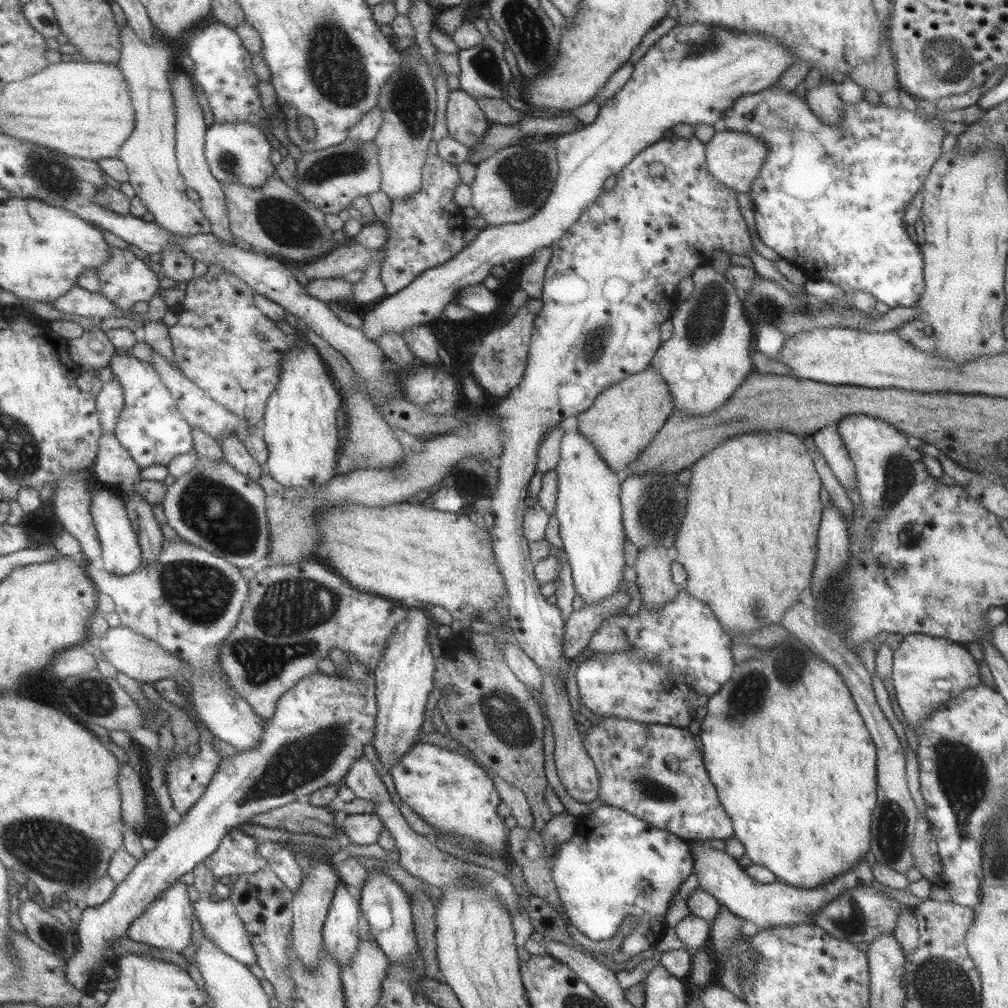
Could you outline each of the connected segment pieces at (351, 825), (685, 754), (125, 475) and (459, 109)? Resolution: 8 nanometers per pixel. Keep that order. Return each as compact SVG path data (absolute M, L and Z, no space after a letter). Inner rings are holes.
M375 814L341 815L339 830L353 845L375 844L383 831L383 824Z
M616 716L597 717L601 720L586 730L582 743L599 775L599 800L689 843L733 837L733 824L719 803L702 752L687 727L643 724ZM667 756L677 760L675 770L669 768Z
M108 432L103 433L94 472L97 478L107 484L126 485L136 480L140 471L129 454L119 445L117 439Z
M458 88L448 94L446 101L447 134L467 147L476 148L488 129L487 119L476 99Z

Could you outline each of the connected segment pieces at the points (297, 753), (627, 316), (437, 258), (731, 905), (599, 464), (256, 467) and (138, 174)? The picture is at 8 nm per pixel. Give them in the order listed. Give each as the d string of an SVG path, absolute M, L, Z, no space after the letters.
M348 654L347 669L337 667L335 676L320 672L302 678L293 688L277 699L272 718L265 720L262 741L254 748L238 752L232 757L223 757L215 774L209 780L207 789L187 813L180 818L174 828L167 827L156 840L155 848L137 861L131 872L116 885L112 895L99 906L87 906L82 914L77 935L79 936L78 953L66 964L66 976L75 988L85 990L91 982L93 968L102 960L108 961L106 950L125 936L133 923L131 918L144 912L149 904L171 888L185 873L191 873L194 866L207 859L218 848L221 839L234 827L249 822L255 815L294 802L300 796L311 795L315 790L341 782L349 765L359 755L363 755L363 745L370 744L373 738L376 715L374 673L365 670L352 654Z
M691 135L689 138L672 137L670 140L659 139L651 146L644 148L639 154L636 154L624 167L619 174L615 176L616 183L611 191L602 191L595 200L579 215L578 221L569 226L565 230L565 234L553 242L549 248L552 250L551 258L544 270L544 279L542 282L542 295L540 300L543 303L541 310L536 314L533 320L533 329L531 329L530 344L527 354L527 362L521 383L512 389L505 396L505 400L498 405L496 413L498 414L499 424L501 425L501 455L496 461L498 470L498 481L494 493L490 496L491 503L484 513L480 515L478 521L483 525L492 538L492 551L495 557L496 565L501 571L503 577L503 586L507 595L508 620L506 624L511 629L512 641L538 666L540 670L546 670L549 674L554 674L558 680L562 680L565 684L567 672L569 672L569 660L562 653L562 642L564 633L564 624L559 609L545 601L539 593L539 586L534 575L534 564L531 561L528 541L522 533L522 514L526 509L525 497L527 494L527 485L529 479L535 470L535 461L537 458L537 446L543 438L545 431L552 429L557 423L569 416L577 416L580 412L587 410L593 404L595 397L601 391L605 390L613 384L619 383L621 380L630 375L639 373L650 364L653 354L661 346L660 327L661 324L670 320L670 316L679 302L677 284L681 278L690 276L690 274L699 265L710 263L713 255L718 251L726 252L728 255L737 254L737 256L748 256L749 252L756 252L751 241L751 234L747 229L746 222L737 206L737 195L734 190L728 186L722 185L716 178L709 174L705 155L704 144L696 137Z
M429 154L422 166L421 188L403 200L392 200L389 218L383 222L389 231L389 238L382 247L384 260L379 271L384 292L395 294L419 276L423 269L449 261L466 245L463 234L471 214L453 201L453 190L459 183L456 165Z
M705 846L694 848L693 870L698 878L698 886L703 887L713 898L718 899L725 908L742 920L751 922L758 931L777 927L812 924L813 917L828 902L845 892L848 888L869 886L874 881L872 870L865 860L859 861L851 871L836 876L833 880L820 884L815 888L793 888L783 882L769 884L752 879L734 860L721 850L717 851Z
M576 429L566 430L559 443L559 462L556 464L557 494L554 514L559 522L558 535L562 540L563 552L568 562L574 592L579 594L584 604L594 604L606 596L617 593L619 584L623 579L623 540L625 540L624 527L621 520L621 507L619 500L620 481L619 474L613 472L605 461L599 457L599 451L583 439Z
M234 434L219 441L224 461L232 466L239 474L243 474L253 482L258 482L262 473L261 465L246 452L241 441Z
M128 26L123 27L119 33L122 50L118 66L122 75L130 86L130 99L132 100L133 112L136 113L136 124L128 140L120 146L117 158L121 159L128 170L128 182L132 186L137 198L145 205L145 208L152 214L153 222L172 232L174 236L193 236L194 234L207 234L210 232L209 221L203 216L199 207L185 193L186 184L179 174L175 156L175 123L176 113L173 106L172 92L168 79L169 52L171 48L162 39L155 40L152 44L145 44Z

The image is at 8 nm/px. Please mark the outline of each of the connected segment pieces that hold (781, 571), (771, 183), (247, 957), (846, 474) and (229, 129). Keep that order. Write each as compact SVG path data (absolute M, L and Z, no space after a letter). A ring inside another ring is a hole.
M755 431L731 436L727 441L713 448L692 464L685 513L674 538L674 547L677 552L676 561L685 569L687 579L681 589L711 609L717 622L730 635L733 643L738 643L739 636L742 634L759 630L764 626L778 624L784 612L795 602L799 602L799 592L809 586L813 562L817 556L817 552L815 552L818 543L817 533L822 515L822 505L819 501L821 486L819 475L814 467L814 460L802 444L801 437L785 431Z
M773 88L744 94L723 113L723 126L756 136L767 145L766 159L749 187L756 220L756 233L765 246L790 260L807 273L838 286L839 289L868 292L876 302L893 309L913 307L924 289L921 251L911 242L903 220L905 207L922 187L933 163L941 153L944 130L942 122L974 123L983 110L972 105L938 116L915 115L902 107L891 109L879 101L877 106L861 99L854 105L844 104L842 119L836 124L821 122L805 101L792 91Z
M200 895L192 902L203 935L221 952L241 964L256 964L249 936L228 898L213 902Z
M832 426L816 430L810 437L815 442L818 452L823 456L837 482L845 490L855 490L856 472L847 448Z
M247 122L212 123L204 136L203 156L209 172L220 182L261 186L275 172L269 161L271 145L263 131Z

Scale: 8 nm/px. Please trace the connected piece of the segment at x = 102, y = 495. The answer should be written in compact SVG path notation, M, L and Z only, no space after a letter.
M97 486L97 489L92 494L92 515L104 548L104 554L99 564L106 571L120 574L120 576L127 574L127 572L133 572L135 568L142 566L143 562L138 538L135 538L131 522L129 522L129 518L125 514L123 500L117 498L111 490L107 488L101 489Z

